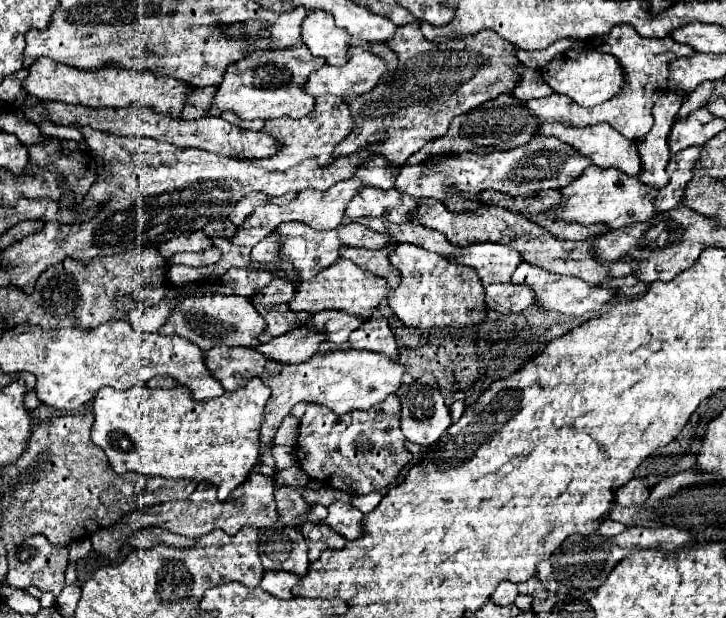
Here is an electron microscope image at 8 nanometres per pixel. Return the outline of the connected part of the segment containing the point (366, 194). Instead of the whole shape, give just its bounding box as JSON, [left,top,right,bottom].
[345,188,417,224]

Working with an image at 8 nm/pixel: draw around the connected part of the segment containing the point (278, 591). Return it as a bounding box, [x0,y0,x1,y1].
[261,572,301,598]

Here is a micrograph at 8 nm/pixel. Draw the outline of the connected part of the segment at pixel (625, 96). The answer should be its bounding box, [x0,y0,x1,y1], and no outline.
[529,24,695,140]

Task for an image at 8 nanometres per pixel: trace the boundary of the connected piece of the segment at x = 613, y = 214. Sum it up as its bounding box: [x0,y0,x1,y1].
[545,166,659,230]

